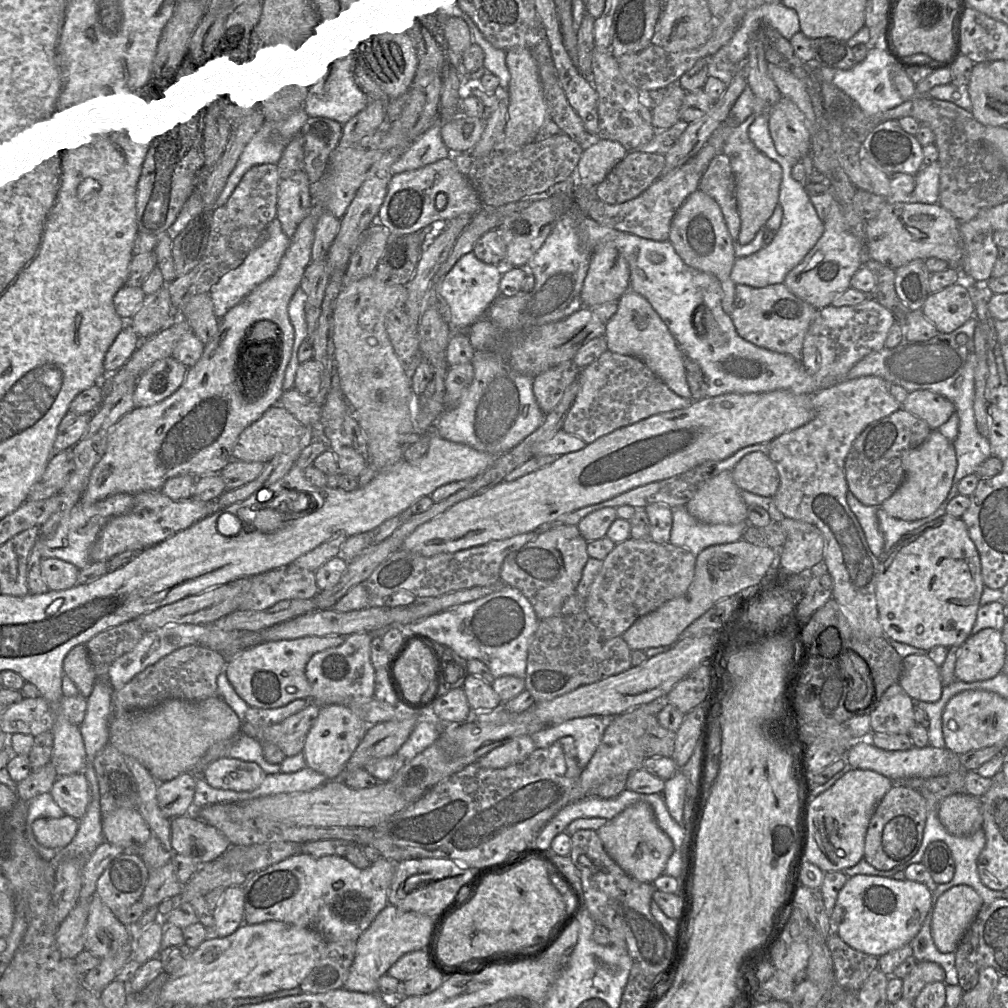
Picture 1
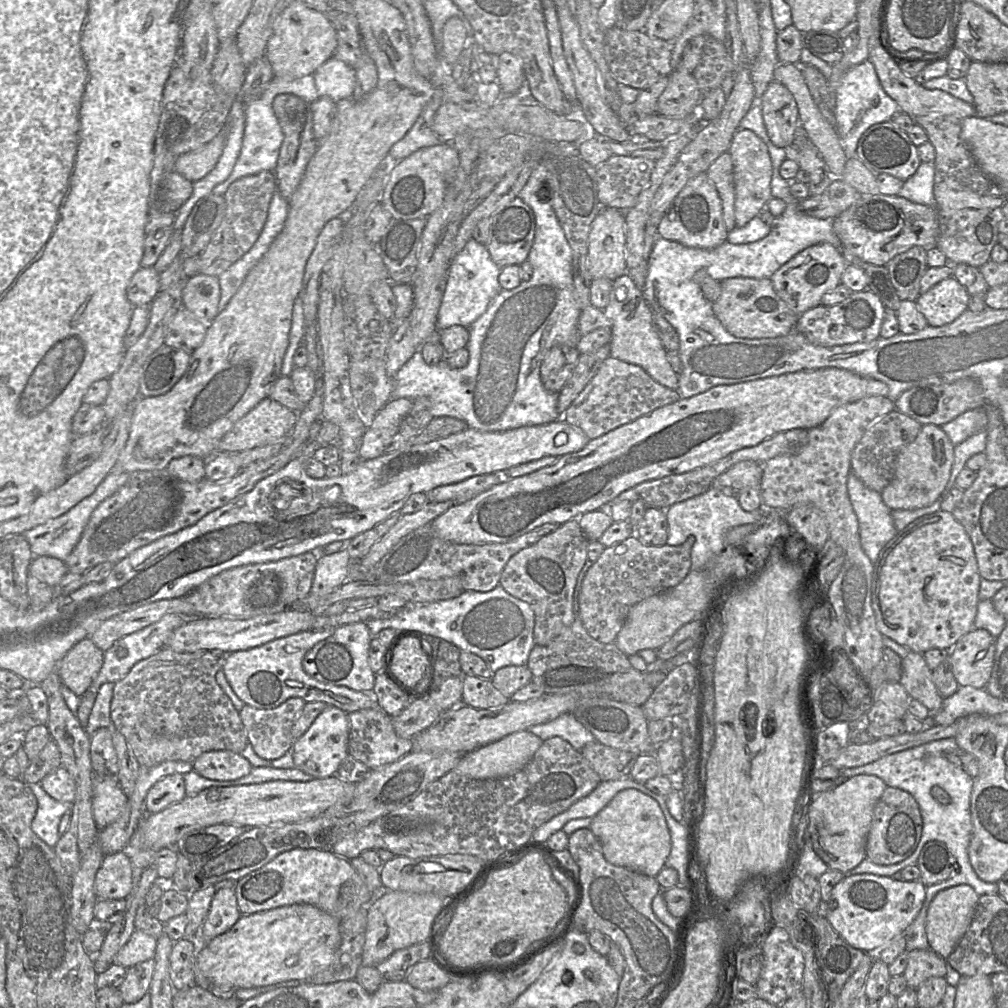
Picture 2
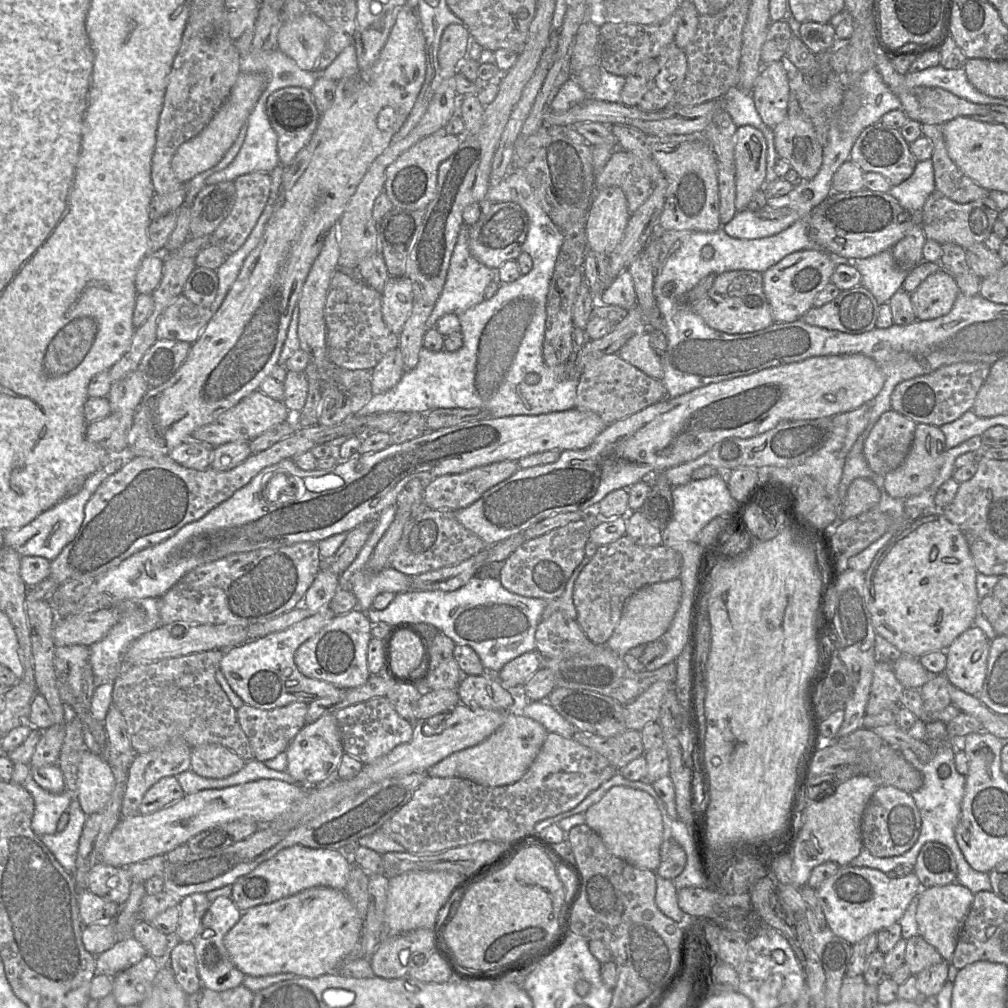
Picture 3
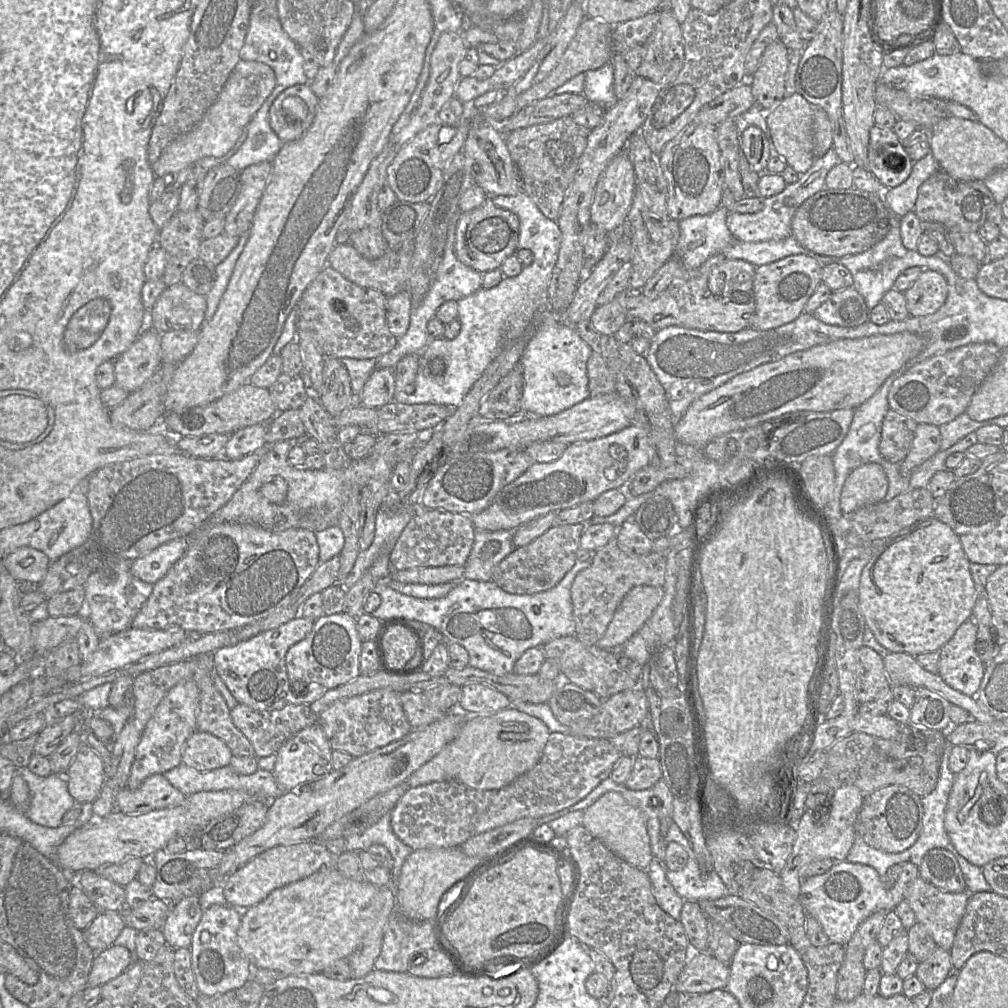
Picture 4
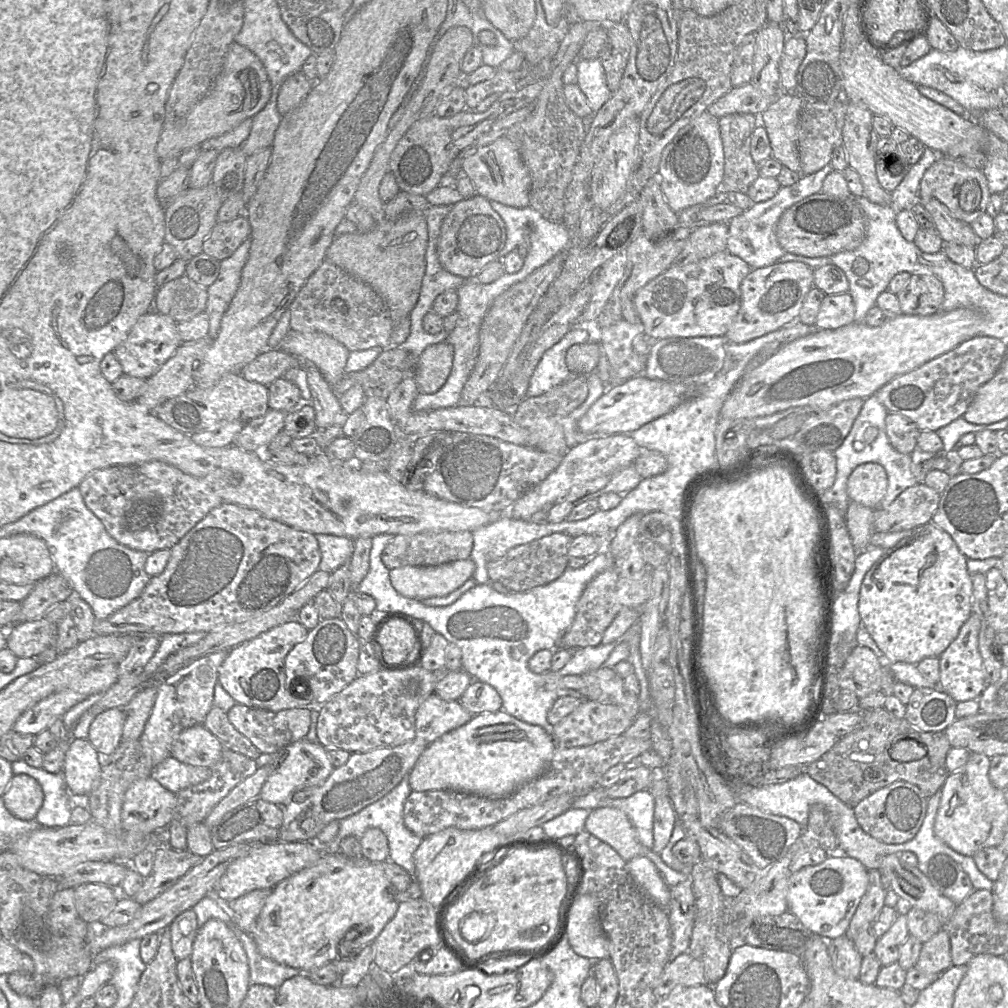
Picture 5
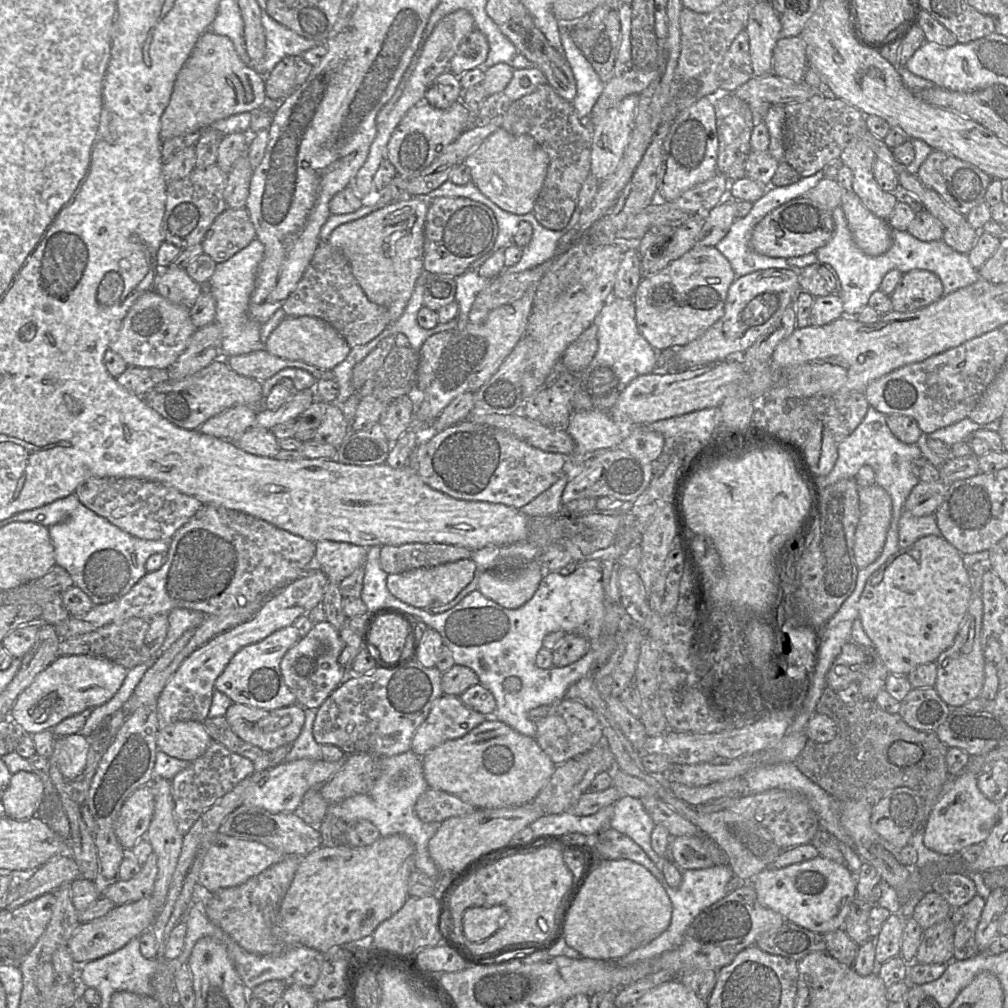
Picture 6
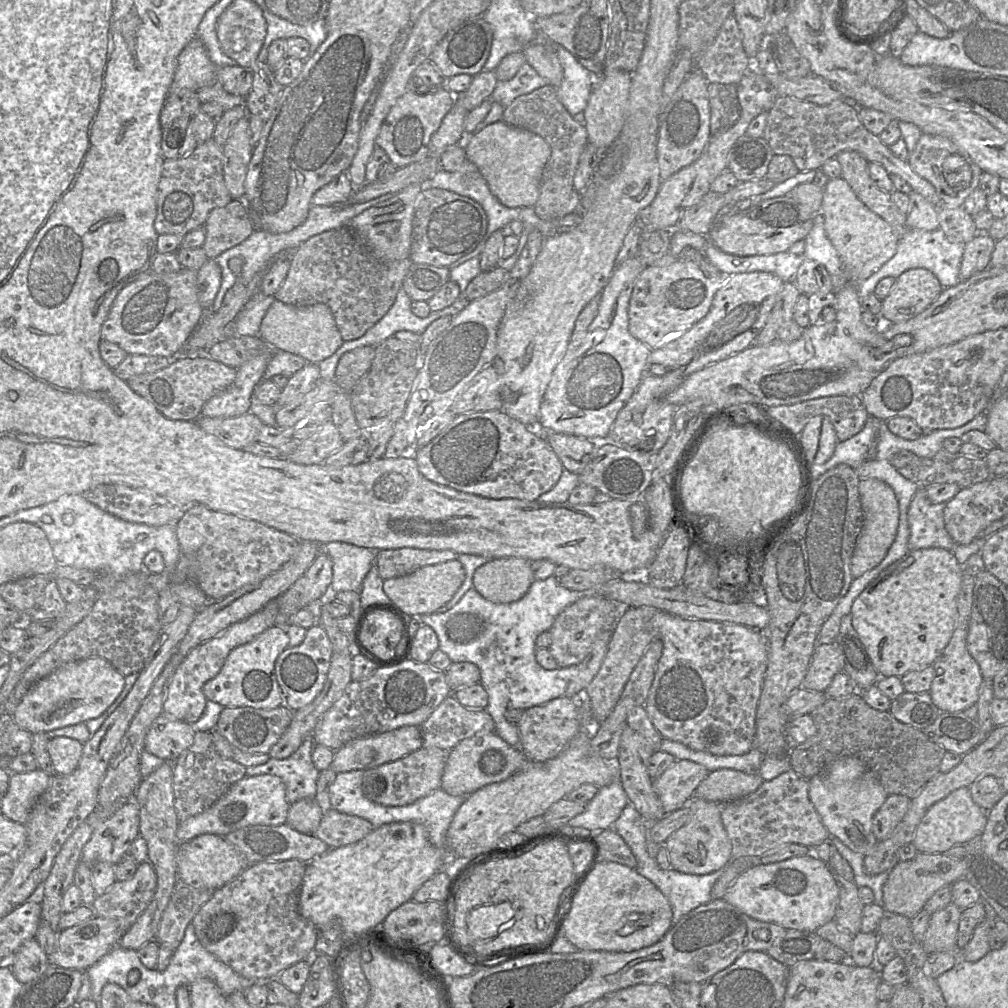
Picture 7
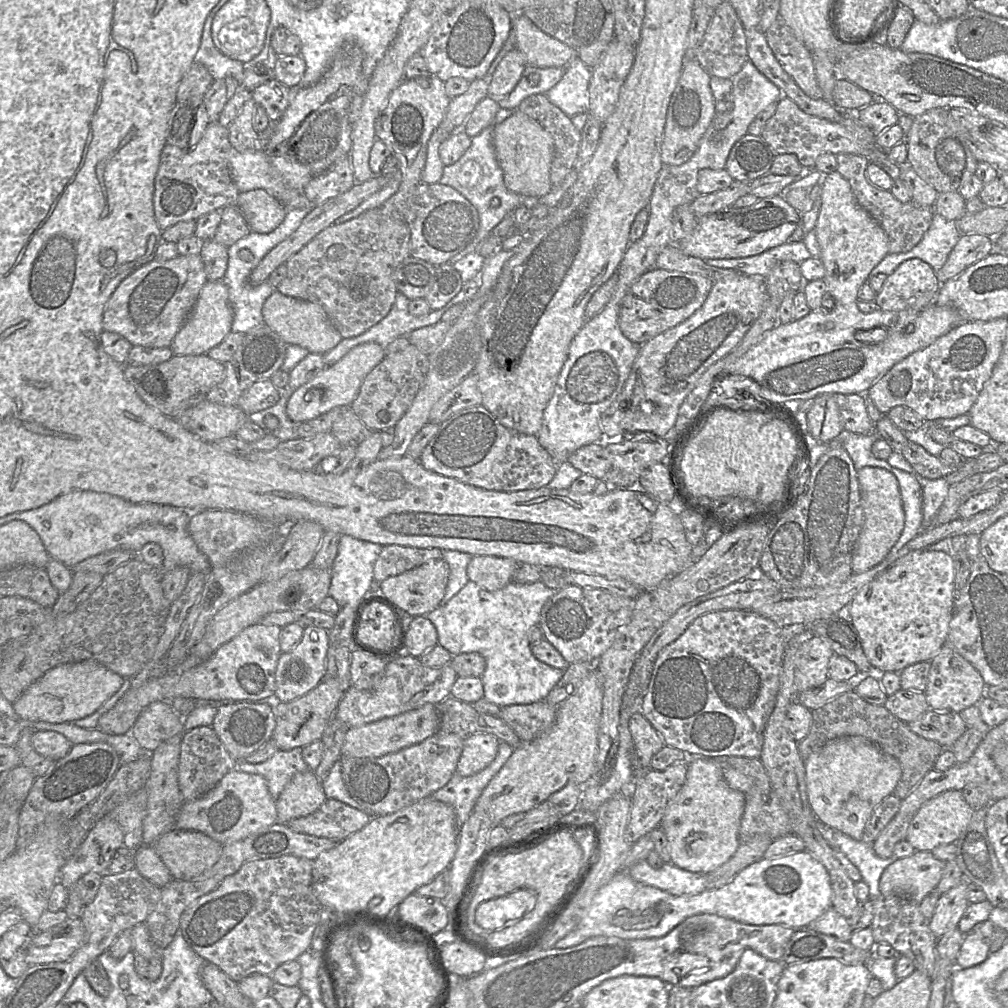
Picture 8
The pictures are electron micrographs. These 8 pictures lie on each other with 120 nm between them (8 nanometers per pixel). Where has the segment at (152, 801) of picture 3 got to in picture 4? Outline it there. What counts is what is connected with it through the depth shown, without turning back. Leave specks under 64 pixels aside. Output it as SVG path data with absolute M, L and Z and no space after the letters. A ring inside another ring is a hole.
M163 774L147 777L134 790L122 788L116 797L116 808L125 814L143 814L182 804L186 796Z

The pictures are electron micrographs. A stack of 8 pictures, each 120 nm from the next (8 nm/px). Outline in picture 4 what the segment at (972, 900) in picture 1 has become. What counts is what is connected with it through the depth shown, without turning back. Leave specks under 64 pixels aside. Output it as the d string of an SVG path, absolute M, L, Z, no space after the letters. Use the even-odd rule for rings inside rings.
M920 876L910 882L905 890L905 900L908 901L917 921L927 928L939 947L949 952L965 913L969 895L968 891L959 893L945 892L935 885L926 882Z

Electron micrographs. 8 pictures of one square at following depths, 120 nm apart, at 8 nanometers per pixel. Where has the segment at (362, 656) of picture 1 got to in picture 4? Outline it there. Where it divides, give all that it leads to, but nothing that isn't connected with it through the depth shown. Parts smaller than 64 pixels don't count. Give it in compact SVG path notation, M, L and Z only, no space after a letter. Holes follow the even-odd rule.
M345 612L323 615L314 622L306 638L290 647L286 654L286 668L293 686L298 682L316 682L332 689L352 681L361 674L360 655L363 641L357 631L356 619Z

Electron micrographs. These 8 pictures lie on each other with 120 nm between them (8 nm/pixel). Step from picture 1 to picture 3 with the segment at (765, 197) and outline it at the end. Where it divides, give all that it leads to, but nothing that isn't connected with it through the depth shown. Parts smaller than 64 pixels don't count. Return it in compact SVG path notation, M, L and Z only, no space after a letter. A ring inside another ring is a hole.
M744 125L734 137L737 212L748 208L754 193L766 184L767 142L757 128Z

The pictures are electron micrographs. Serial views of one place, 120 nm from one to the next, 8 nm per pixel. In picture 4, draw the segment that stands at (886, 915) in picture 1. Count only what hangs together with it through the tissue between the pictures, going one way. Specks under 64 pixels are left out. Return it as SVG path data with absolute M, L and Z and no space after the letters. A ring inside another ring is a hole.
M846 860L835 862L826 873L812 876L801 882L798 899L807 915L815 917L829 941L846 945L858 926L877 911L891 911L905 899L907 885L919 876L918 867L904 862L902 872L894 885L886 888L883 878L871 866L849 863Z

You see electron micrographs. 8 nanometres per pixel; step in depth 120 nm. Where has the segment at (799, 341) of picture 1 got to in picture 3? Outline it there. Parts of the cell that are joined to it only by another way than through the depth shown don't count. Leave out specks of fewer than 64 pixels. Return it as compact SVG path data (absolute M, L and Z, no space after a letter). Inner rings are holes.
M733 270L716 275L707 294L691 307L709 327L727 334L752 333L775 323L764 293L762 273L752 270Z

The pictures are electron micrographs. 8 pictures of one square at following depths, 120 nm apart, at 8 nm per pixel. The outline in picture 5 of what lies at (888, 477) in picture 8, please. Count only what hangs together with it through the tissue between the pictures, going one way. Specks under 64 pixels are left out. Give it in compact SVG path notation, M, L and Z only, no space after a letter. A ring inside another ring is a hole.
M850 501L845 519L851 542L857 551L865 550L874 533L873 520L875 509Z

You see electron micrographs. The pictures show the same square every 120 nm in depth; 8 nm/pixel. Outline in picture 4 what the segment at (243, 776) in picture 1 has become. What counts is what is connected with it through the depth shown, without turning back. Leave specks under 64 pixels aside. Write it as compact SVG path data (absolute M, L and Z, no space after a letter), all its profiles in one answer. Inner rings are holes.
M195 730L182 748L182 763L198 771L229 766L233 754L218 737Z

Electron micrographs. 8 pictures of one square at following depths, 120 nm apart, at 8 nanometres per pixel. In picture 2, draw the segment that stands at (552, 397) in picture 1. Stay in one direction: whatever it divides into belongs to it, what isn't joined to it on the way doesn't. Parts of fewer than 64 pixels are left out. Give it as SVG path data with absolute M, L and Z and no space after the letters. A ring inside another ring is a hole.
M559 345L551 348L543 359L540 377L544 387L560 393L571 376L580 353L575 347Z

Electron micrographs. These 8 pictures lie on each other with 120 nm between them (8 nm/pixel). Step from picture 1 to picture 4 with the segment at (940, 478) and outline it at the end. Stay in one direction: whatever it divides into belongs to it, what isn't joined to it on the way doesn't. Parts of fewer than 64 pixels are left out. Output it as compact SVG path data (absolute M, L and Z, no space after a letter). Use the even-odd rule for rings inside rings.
M919 424L915 431L912 446L906 458L900 463L900 472L909 476L912 471L940 450L941 435L939 427Z

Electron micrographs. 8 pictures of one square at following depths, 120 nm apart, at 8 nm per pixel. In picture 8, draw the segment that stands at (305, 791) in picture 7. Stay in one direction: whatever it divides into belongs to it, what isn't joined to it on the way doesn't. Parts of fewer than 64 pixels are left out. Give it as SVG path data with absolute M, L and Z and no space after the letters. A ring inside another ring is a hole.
M302 747L288 751L278 750L272 757L261 763L239 761L235 769L261 775L266 780L268 791L275 801L296 773L310 770L303 760Z

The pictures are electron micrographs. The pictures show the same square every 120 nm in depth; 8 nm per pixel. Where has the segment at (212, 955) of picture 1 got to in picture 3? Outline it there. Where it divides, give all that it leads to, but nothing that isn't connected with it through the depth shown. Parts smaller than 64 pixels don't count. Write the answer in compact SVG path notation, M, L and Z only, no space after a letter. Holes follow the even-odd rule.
M317 886L242 912L237 924L224 936L223 944L233 965L245 976L293 973L306 978L317 978L337 971L343 957L360 940L362 924L363 920L343 891Z

